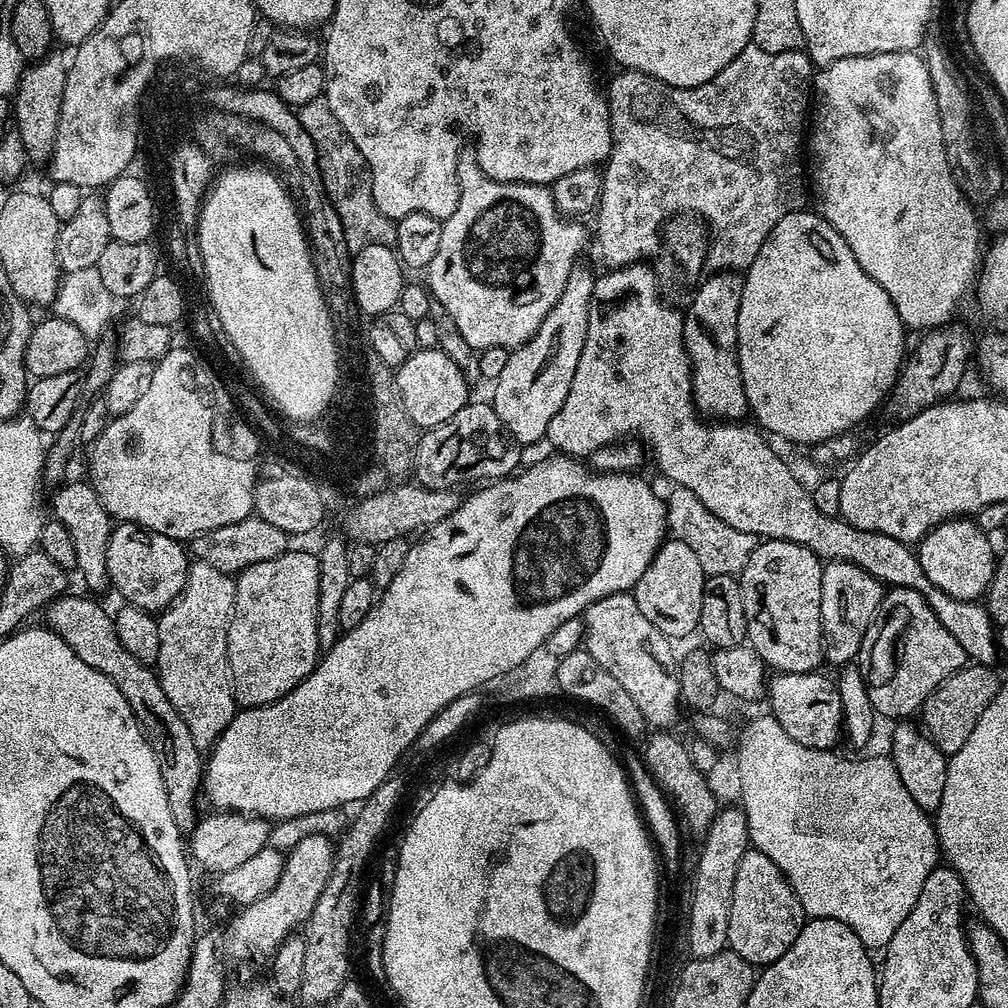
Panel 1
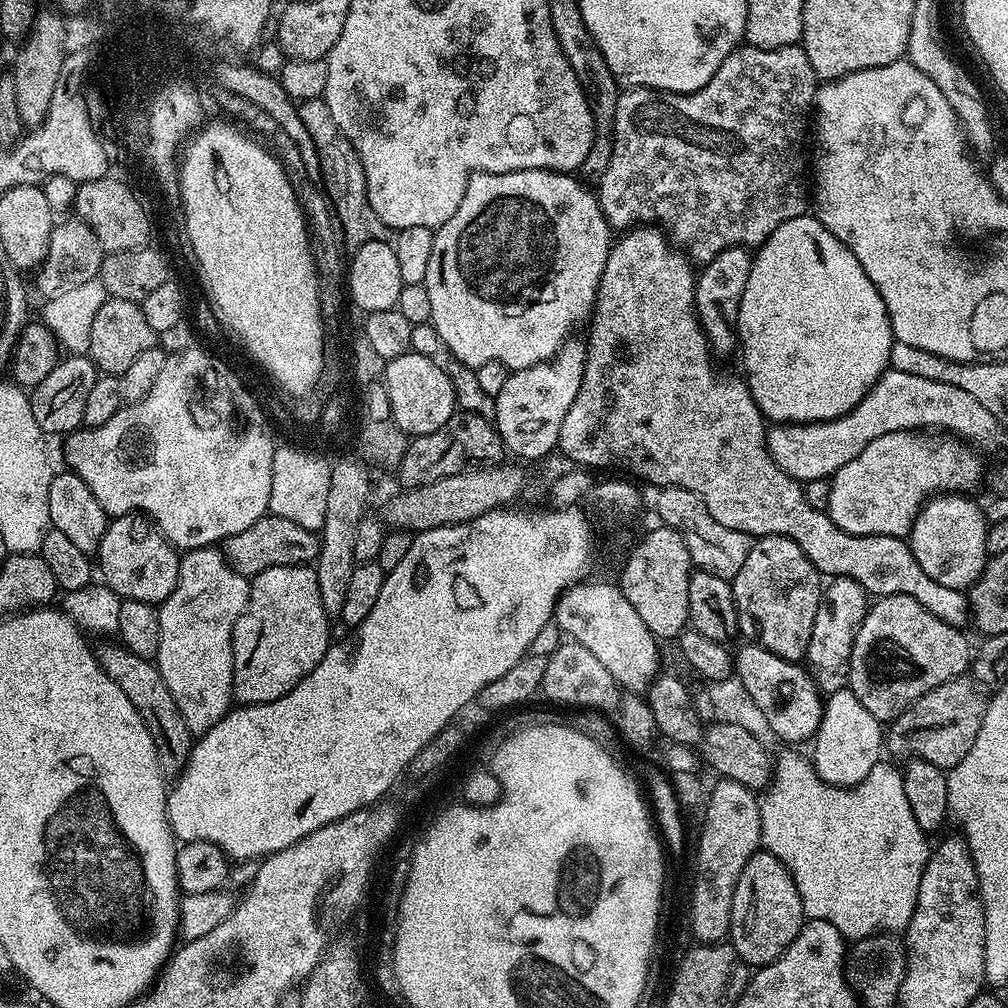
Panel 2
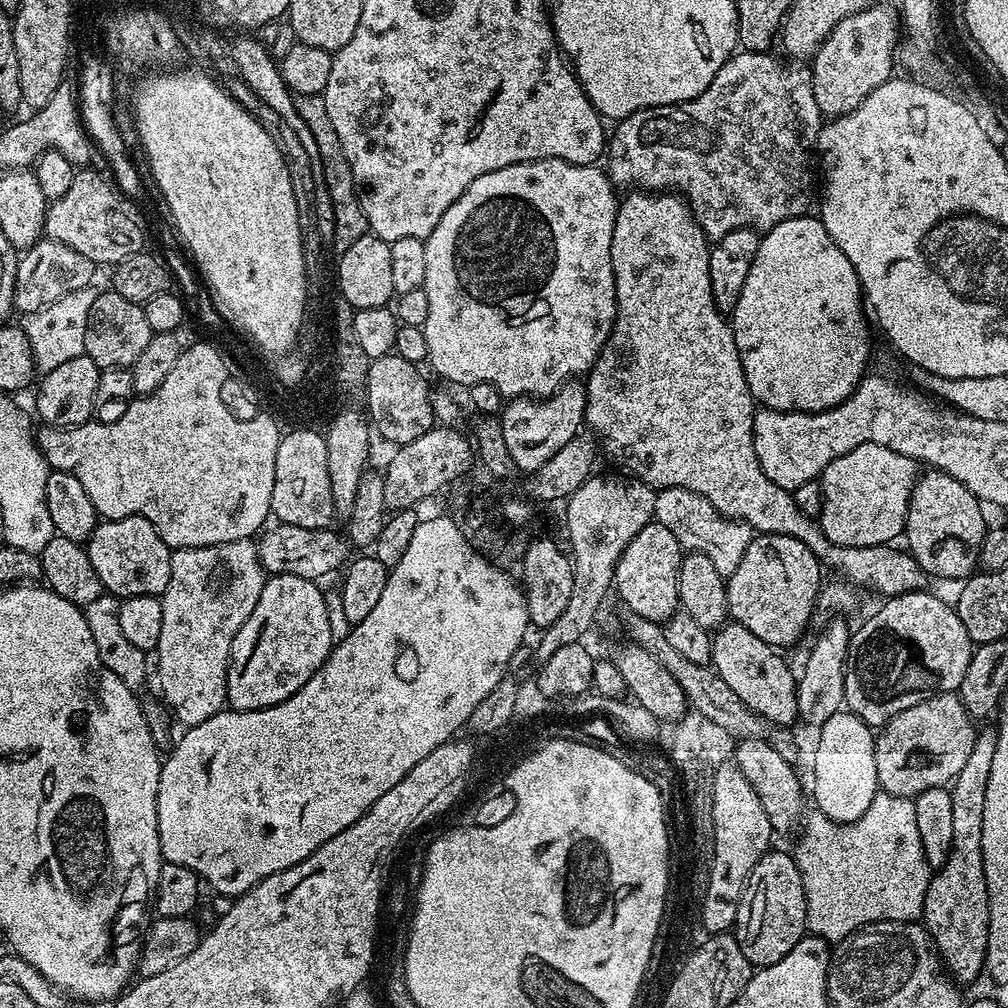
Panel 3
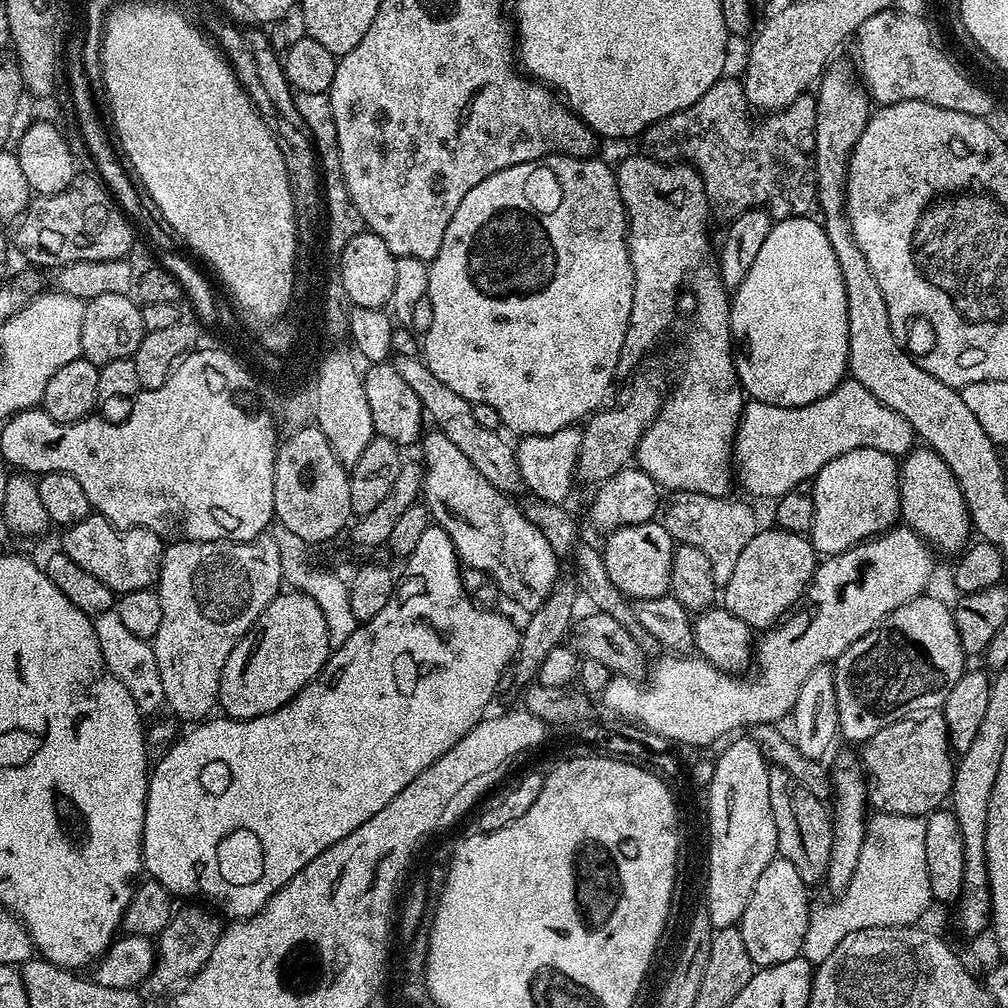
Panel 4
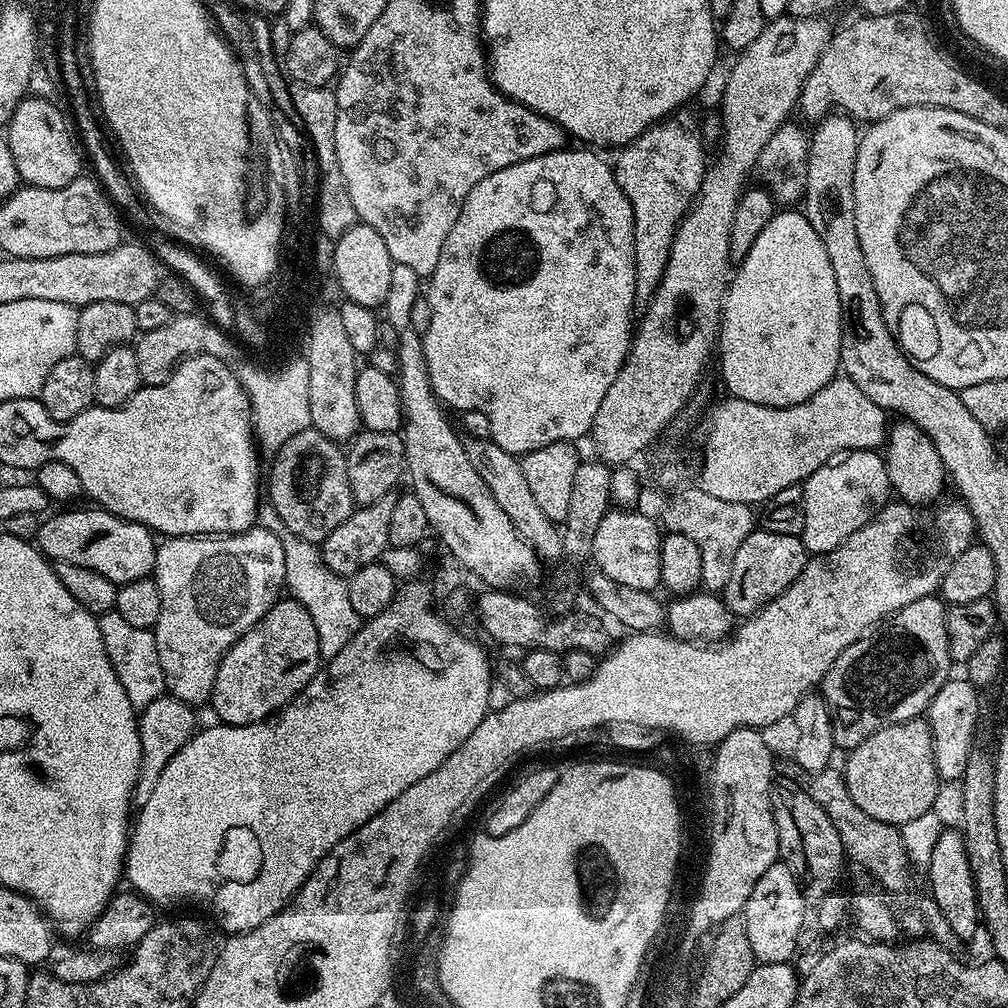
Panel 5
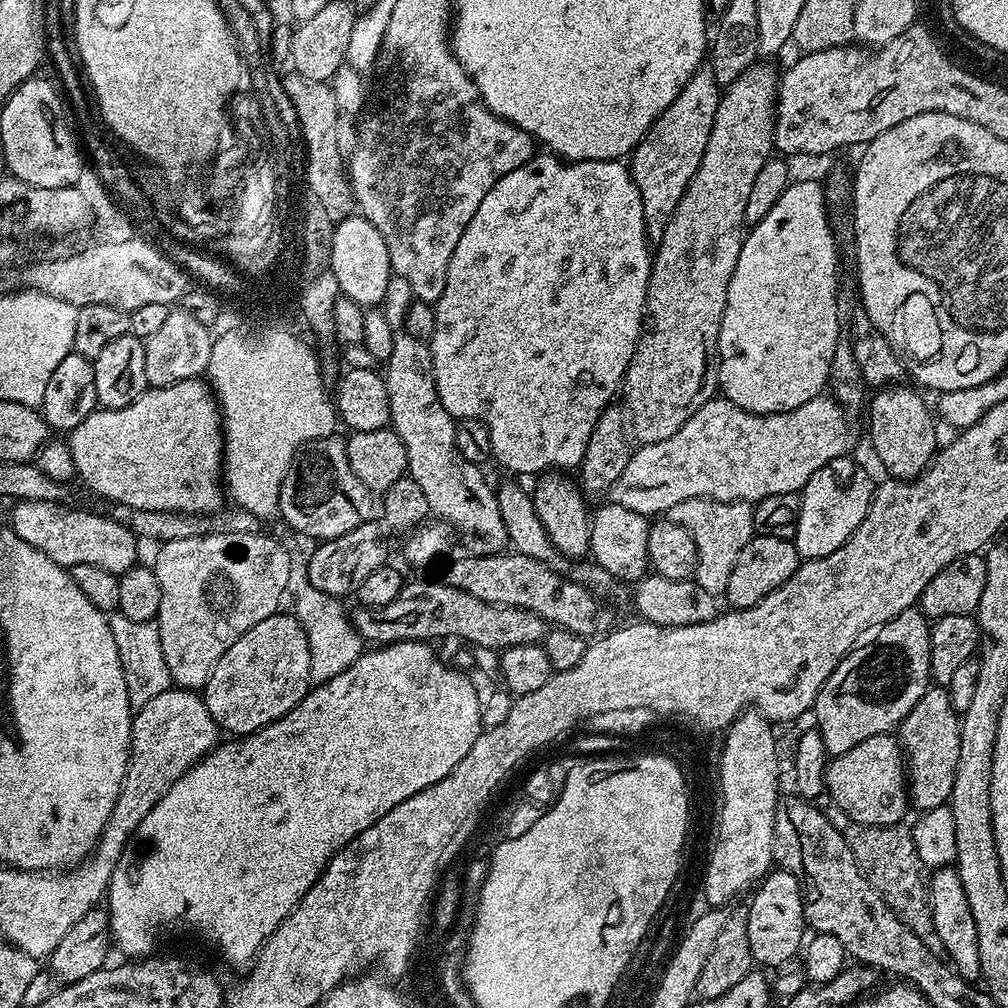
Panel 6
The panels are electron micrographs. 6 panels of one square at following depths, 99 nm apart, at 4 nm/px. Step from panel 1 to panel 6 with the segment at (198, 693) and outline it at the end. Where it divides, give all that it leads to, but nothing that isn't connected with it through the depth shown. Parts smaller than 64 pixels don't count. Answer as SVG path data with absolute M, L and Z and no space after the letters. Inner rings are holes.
M260 530L252 533L211 532L207 536L166 541L157 547L160 549L156 552L154 571L158 578L158 586L162 589L162 606L158 606L158 614L154 622L158 626L158 634L162 638L162 654L166 657L166 666L170 669L170 678L175 687L203 689L204 683L207 682L214 670L214 666L218 666L218 658L222 658L222 654L226 654L226 650L230 650L230 646L234 646L234 642L238 642L238 638L242 638L242 634L246 634L246 630L250 630L250 626L258 626L258 622L262 622L262 618L270 618L281 611L280 603L286 600L287 582L290 579L290 570L294 560L292 556L288 557L287 550L274 537L263 536L263 534L264 532Z

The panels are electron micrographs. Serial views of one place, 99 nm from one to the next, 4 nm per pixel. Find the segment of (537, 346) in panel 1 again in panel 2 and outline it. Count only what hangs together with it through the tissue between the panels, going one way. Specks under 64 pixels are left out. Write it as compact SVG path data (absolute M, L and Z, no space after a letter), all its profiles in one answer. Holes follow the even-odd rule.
M569 338L564 341L564 345L557 350L551 360L546 360L542 364L535 364L529 368L517 368L511 373L502 386L502 394L494 398L494 427L505 449L512 452L521 461L540 460L551 448L555 449L560 442L560 431L562 430L562 418L566 418L566 410L574 406L574 398L578 398L578 386L582 386L582 374L584 373L584 363L588 353L583 339Z

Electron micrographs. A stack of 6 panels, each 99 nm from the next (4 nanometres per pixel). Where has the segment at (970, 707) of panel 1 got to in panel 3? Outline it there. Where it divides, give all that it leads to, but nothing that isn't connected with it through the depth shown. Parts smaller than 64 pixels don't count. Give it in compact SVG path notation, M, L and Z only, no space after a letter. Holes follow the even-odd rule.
M955 691L937 692L927 698L917 699L909 706L901 707L896 715L891 716L875 733L876 749L874 759L877 762L877 782L881 789L895 792L897 796L915 798L926 788L943 788L951 785L956 775L966 766L966 758L970 758L970 750L974 750L977 725L974 717L968 713Z

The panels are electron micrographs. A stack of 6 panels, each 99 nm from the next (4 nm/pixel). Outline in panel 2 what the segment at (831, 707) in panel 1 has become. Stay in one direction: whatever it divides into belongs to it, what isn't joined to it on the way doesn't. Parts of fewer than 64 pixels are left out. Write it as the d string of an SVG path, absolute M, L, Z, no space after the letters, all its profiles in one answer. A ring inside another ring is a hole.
M748 642L748 645L734 656L734 676L740 680L751 698L754 698L755 705L762 710L770 724L770 733L780 740L789 740L792 744L800 744L803 740L811 741L815 737L819 724L823 720L825 708L825 697L822 695L815 682L812 680L812 673L807 667L799 663L784 660L781 656L774 655L770 650L760 647L759 643Z

